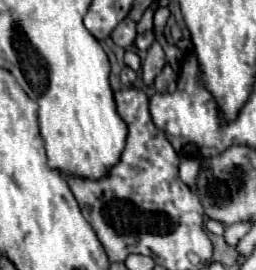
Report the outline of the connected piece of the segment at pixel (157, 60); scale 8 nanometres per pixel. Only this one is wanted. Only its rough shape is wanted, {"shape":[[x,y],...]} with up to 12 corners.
{"shape":[[161,45],[149,47],[143,63],[143,81],[151,85],[165,65]]}

